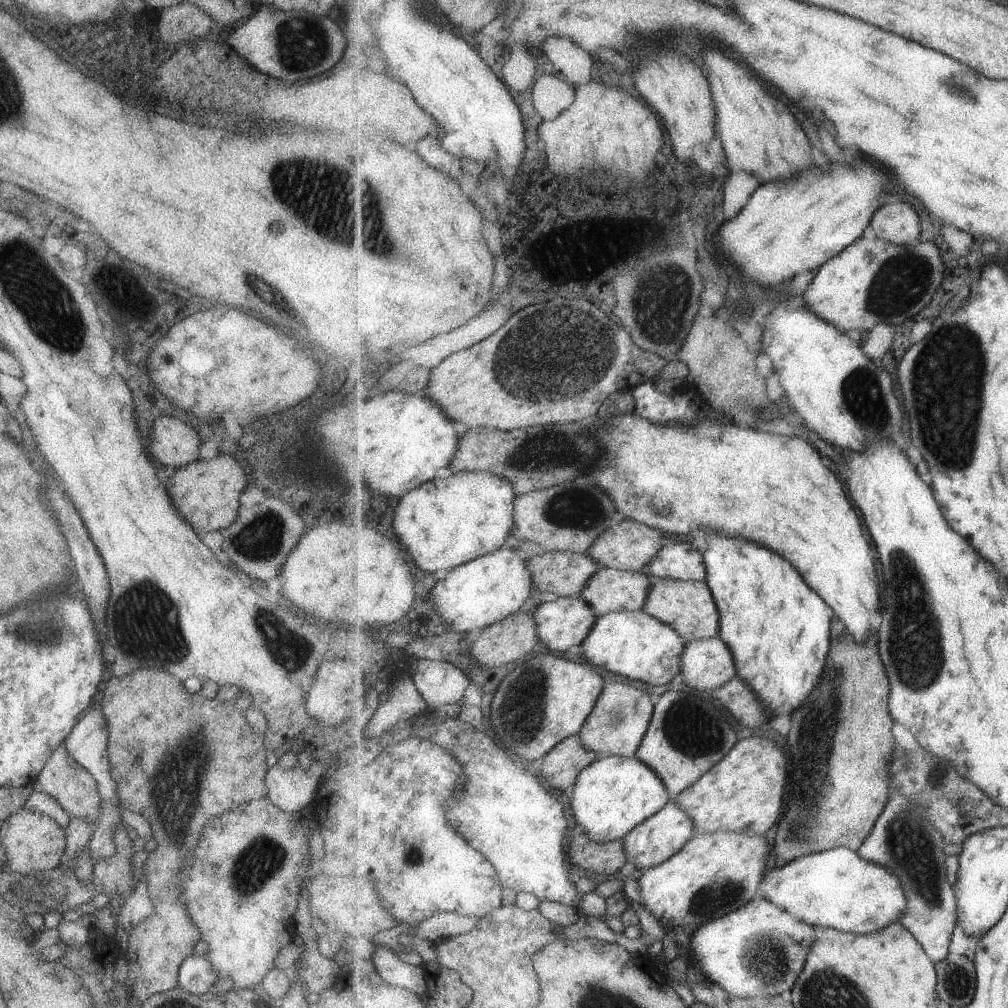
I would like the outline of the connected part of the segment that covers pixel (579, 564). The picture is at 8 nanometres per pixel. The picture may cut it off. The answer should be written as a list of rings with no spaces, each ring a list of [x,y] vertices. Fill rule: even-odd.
[[[570,551],[529,557],[528,564],[534,575],[536,595],[551,592],[558,598],[581,596],[585,586],[601,568],[590,555]]]

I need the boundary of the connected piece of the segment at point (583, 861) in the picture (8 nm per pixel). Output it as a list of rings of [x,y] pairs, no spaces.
[[[587,832],[571,840],[570,860],[589,872],[596,874],[615,874],[627,864],[625,838],[611,842],[597,842]]]

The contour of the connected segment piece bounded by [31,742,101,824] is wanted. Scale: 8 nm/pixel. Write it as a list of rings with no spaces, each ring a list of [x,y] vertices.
[[[61,742],[49,756],[47,764],[43,766],[35,783],[31,785],[33,791],[45,792],[57,801],[57,804],[67,812],[70,818],[79,818],[90,824],[97,822],[99,818],[99,802],[101,798],[97,792],[96,782],[82,766],[79,766]]]

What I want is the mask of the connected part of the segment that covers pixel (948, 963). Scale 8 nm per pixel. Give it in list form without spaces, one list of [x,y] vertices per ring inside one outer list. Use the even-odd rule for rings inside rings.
[[[949,953],[947,960],[934,964],[938,974],[937,994],[942,1005],[964,1007],[975,1000],[978,986],[976,962],[965,955]]]

